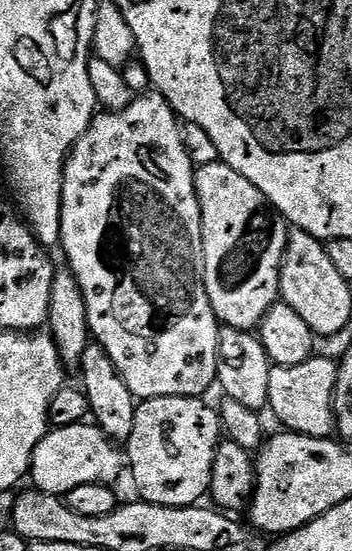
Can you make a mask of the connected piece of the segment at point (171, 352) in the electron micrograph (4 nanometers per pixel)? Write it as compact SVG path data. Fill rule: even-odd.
M156 92L134 97L121 110L101 112L93 119L92 126L73 145L65 160L65 179L61 197L61 240L60 249L65 249L69 257L68 269L72 270L87 304L89 331L96 341L104 347L109 359L115 364L119 376L131 388L133 397L146 398L201 398L204 390L217 380L217 361L221 347L222 323L217 321L211 308L211 300L205 287L205 265L203 264L203 244L201 243L201 209L195 192L193 172L195 162L189 159L189 150L177 131L179 119L169 103Z

